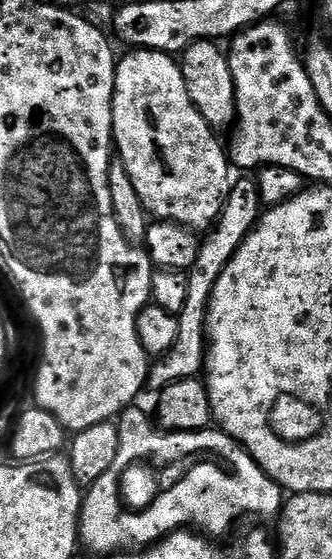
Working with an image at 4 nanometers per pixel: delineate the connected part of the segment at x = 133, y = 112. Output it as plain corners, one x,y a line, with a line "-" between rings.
133,48
130,54
117,63
117,75
113,85
113,140
119,161
125,165
143,200
154,219
172,220
187,226
194,232
212,227
221,214
221,203
229,193
231,158
217,143
218,135
212,126
203,120
187,92
178,59
161,50

